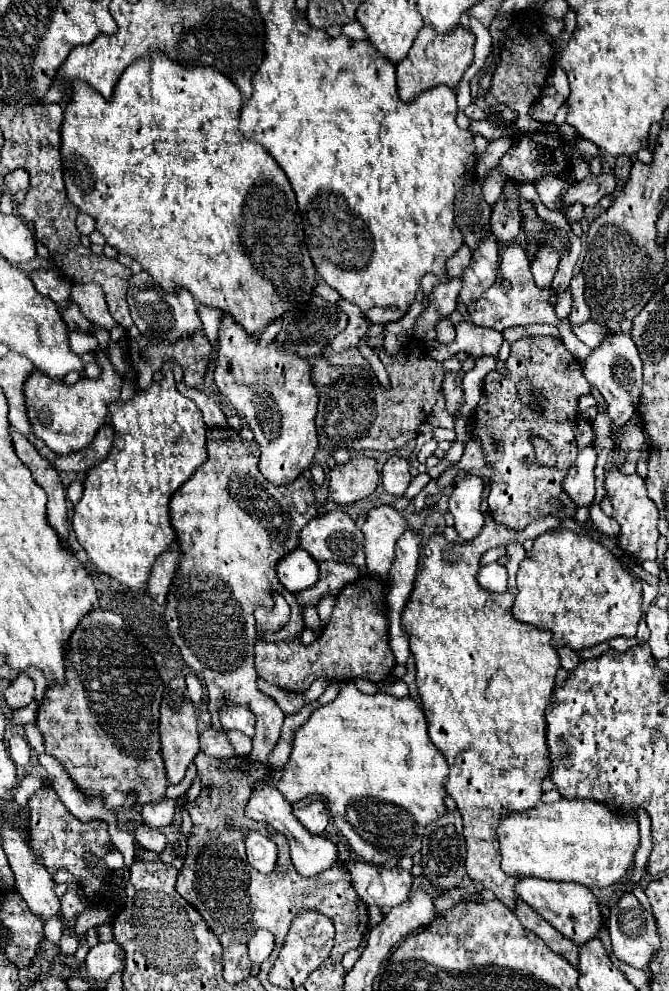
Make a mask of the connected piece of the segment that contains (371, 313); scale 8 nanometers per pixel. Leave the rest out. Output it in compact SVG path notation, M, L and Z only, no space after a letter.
M369 309L367 313L365 313L365 319L369 319L371 321L371 325L375 325L375 323L389 323L389 321L397 321L397 319L401 319L403 315L399 315L399 313L395 313L395 309Z

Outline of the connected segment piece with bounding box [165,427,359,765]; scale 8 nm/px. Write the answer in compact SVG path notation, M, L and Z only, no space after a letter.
M209 429L207 431L207 461L193 473L193 477L181 485L181 489L175 493L175 499L171 499L171 523L177 531L177 539L181 543L183 561L175 573L173 585L167 595L167 627L169 635L173 637L175 645L181 649L181 655L185 663L199 675L199 679L207 687L209 695L209 713L213 715L213 729L225 731L219 719L219 709L225 705L241 705L255 713L257 717L257 733L253 739L253 761L263 761L267 765L267 755L275 747L281 725L285 719L285 713L279 709L275 699L267 697L257 687L257 671L253 665L253 643L257 639L255 633L255 607L267 607L273 609L273 591L279 591L285 601L291 607L291 621L285 629L265 635L265 641L285 641L295 639L303 633L303 609L305 607L317 607L319 599L325 595L337 595L345 585L355 581L359 577L359 567L355 565L343 565L337 561L323 561L319 563L319 583L315 583L311 589L291 593L287 591L281 581L277 579L277 563L285 555L289 555L295 547L299 546L299 531L303 529L303 523L309 523L315 515L315 497L309 481L301 475L297 481L275 487L271 485L257 469L259 461L259 445L255 441L245 441L239 437L233 429Z

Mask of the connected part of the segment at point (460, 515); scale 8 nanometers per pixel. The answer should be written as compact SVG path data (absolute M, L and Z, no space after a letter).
M467 477L453 489L449 497L449 511L455 519L457 533L471 541L483 527L483 515L481 515L481 493L483 493L483 477Z

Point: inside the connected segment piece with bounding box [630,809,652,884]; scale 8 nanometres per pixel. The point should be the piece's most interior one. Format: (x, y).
(642, 854)

